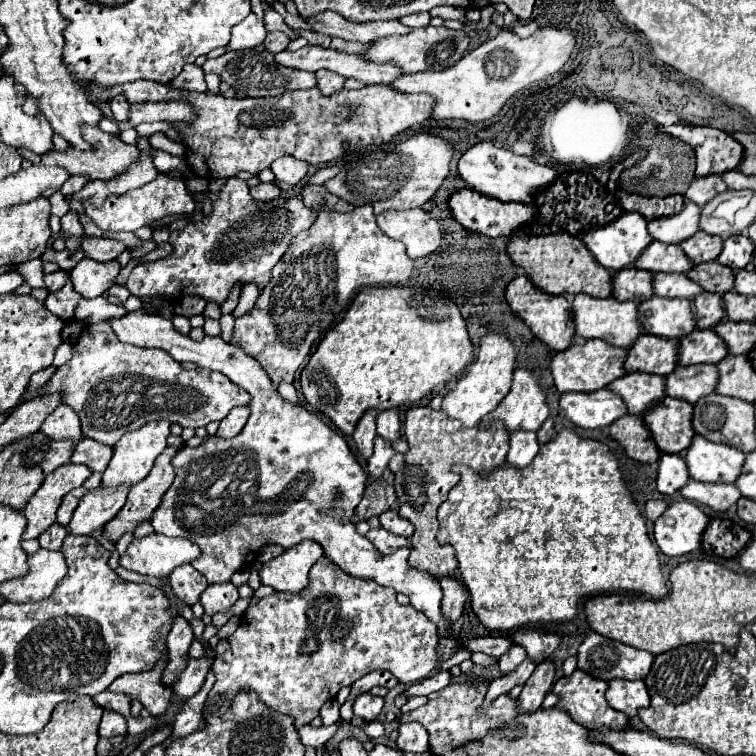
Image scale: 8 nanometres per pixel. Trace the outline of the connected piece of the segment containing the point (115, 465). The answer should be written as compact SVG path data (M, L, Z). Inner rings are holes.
M157 420L157 422L149 422L143 428L135 430L135 432L127 432L113 448L113 458L107 466L107 470L103 472L103 480L101 480L101 488L117 488L117 486L135 486L139 484L153 468L157 456L167 448L167 436L169 436L169 422L167 420Z

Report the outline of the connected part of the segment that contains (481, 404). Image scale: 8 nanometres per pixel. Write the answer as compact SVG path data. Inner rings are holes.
M495 332L483 336L475 362L465 370L457 386L443 398L441 410L449 418L459 420L463 428L477 426L479 420L485 414L493 412L499 406L499 402L507 396L513 380L513 370L515 370L515 346L507 340L507 336L495 334Z

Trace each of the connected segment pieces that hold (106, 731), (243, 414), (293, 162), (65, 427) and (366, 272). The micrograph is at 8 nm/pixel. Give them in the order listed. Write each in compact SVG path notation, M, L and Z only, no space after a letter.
M103 710L103 718L99 724L99 736L113 738L119 734L127 734L127 718L113 710Z
M245 406L233 408L229 412L229 416L225 420L221 420L217 436L219 438L233 438L233 436L237 436L243 430L243 426L247 424L247 418L249 418L249 408L245 408Z
M287 154L287 156L281 156L279 160L275 160L275 162L271 164L271 170L275 172L275 178L277 178L279 182L285 182L285 184L289 184L289 186L295 186L295 184L307 174L309 164Z
M61 406L47 416L45 424L41 426L41 432L51 440L71 440L73 446L77 446L83 440L77 414L71 408L61 408Z
M357 206L351 212L319 212L315 224L301 232L287 248L283 258L271 272L269 284L259 292L259 298L251 312L239 316L235 320L235 330L231 336L231 344L243 348L249 356L253 356L269 374L273 386L277 388L281 382L293 384L297 368L303 364L305 356L311 352L313 344L327 334L335 324L341 322L347 306L355 298L355 294L367 286L397 286L405 282L413 272L413 260L405 254L405 246L401 242L385 236L377 224L373 208Z

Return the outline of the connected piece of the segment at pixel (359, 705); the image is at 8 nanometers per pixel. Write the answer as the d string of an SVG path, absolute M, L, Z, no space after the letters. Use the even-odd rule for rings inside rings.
M369 692L357 696L355 702L353 702L353 712L355 712L355 716L363 718L365 722L373 722L373 720L379 716L381 708L383 708L383 698L371 696Z

